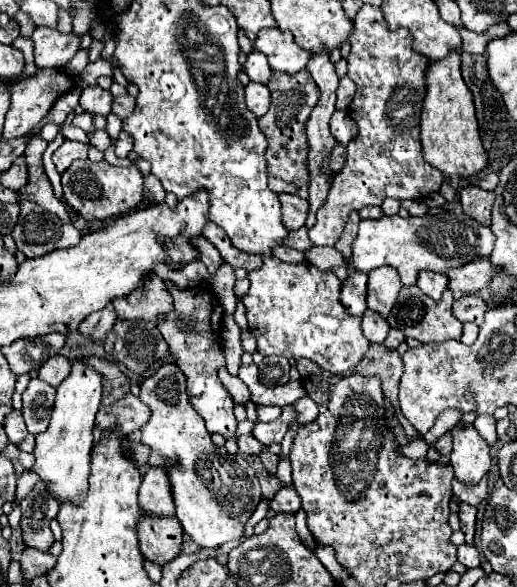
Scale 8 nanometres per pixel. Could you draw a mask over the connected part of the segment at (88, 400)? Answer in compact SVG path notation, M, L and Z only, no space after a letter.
M80 360L72 364L70 376L56 388L56 404L50 416L46 432L36 434L34 466L32 472L46 482L48 492L60 502L80 504L88 492L88 474L90 474L90 452L92 452L92 428L94 418L100 408L102 382L100 374Z

